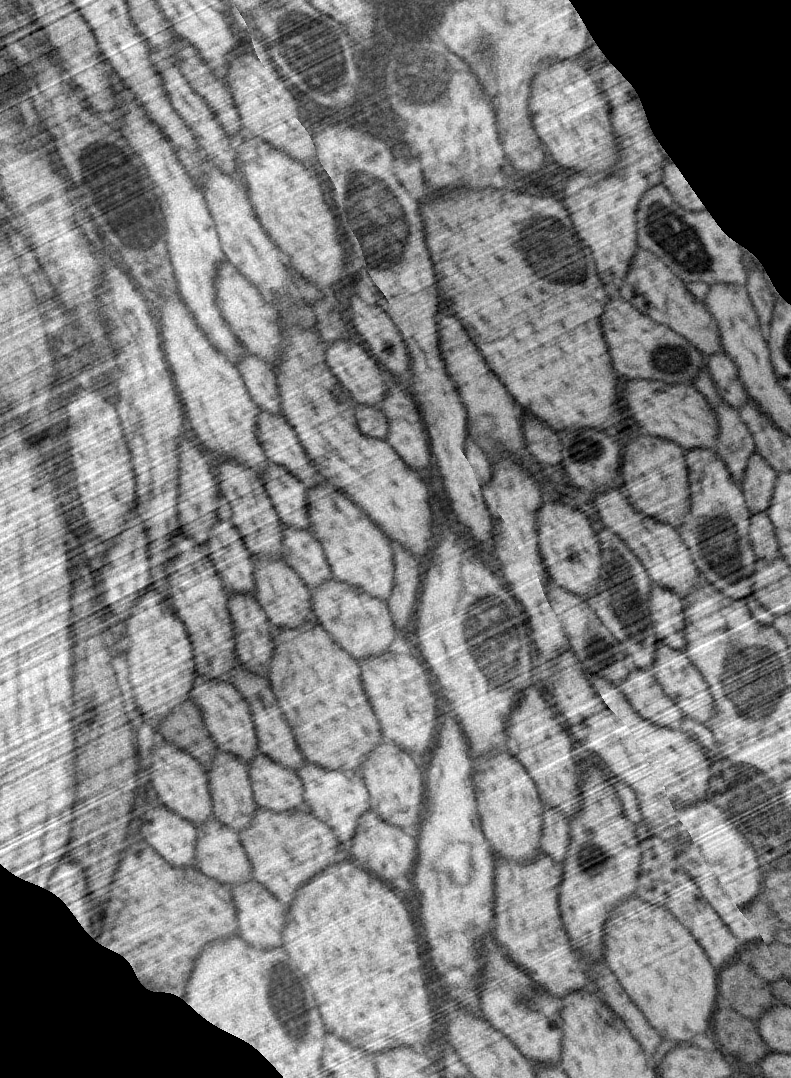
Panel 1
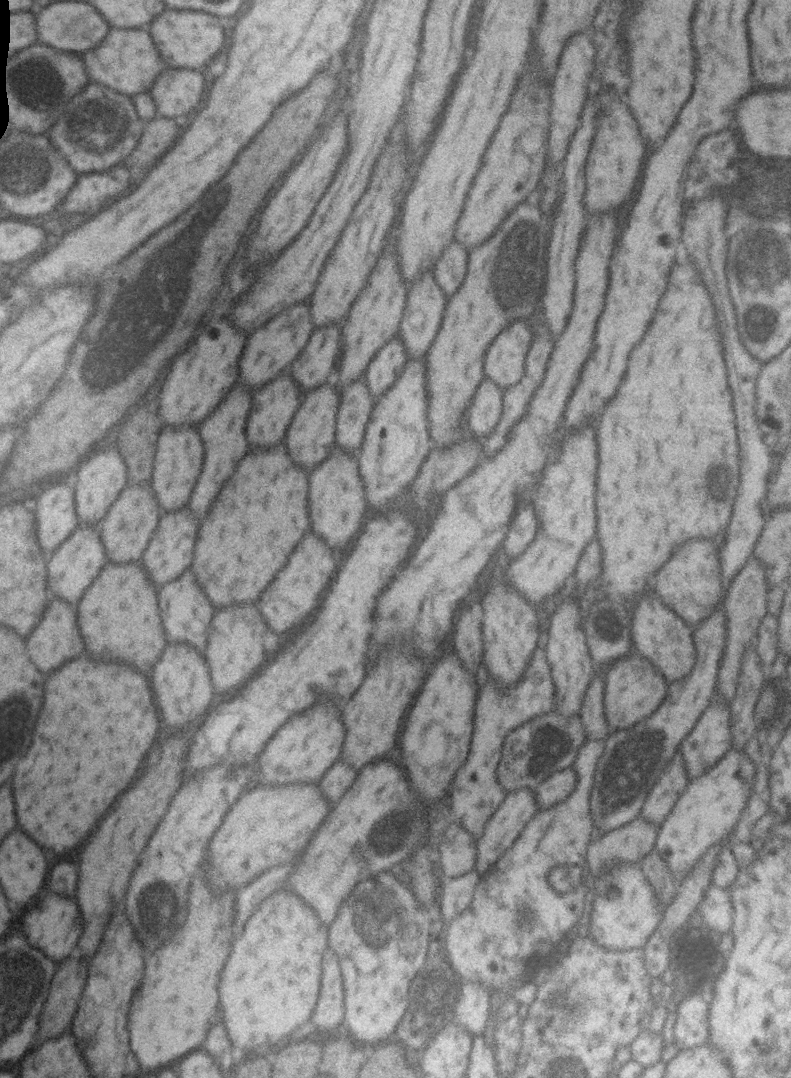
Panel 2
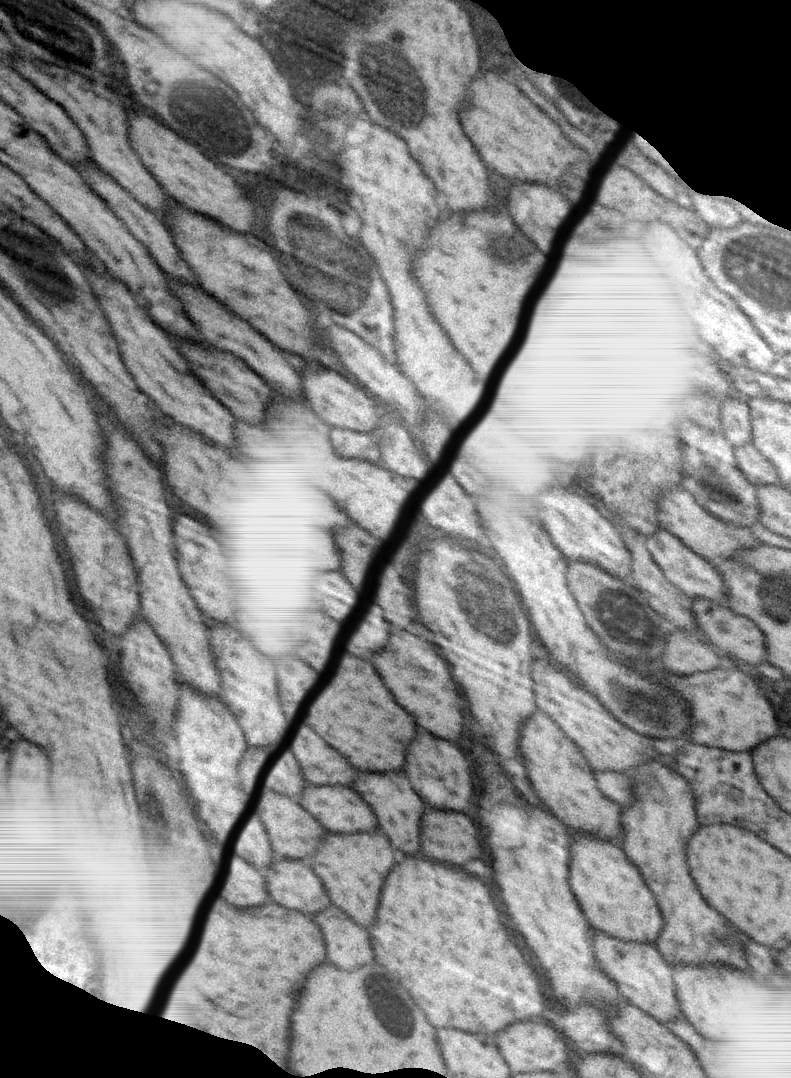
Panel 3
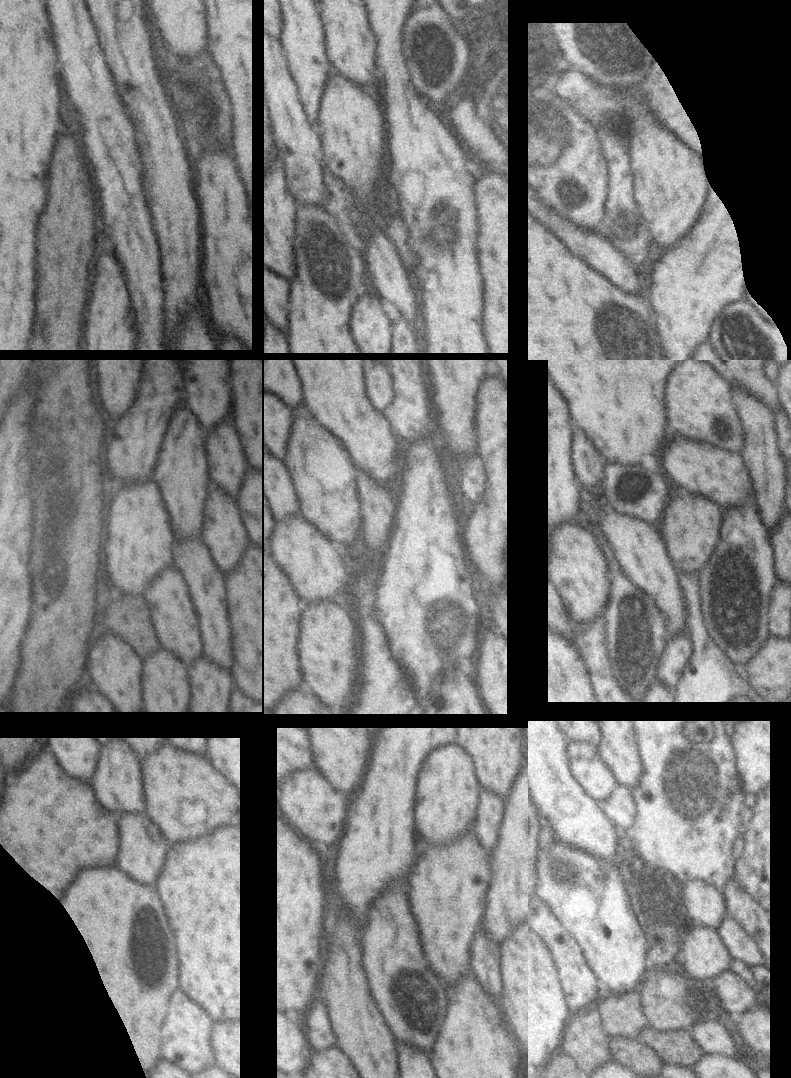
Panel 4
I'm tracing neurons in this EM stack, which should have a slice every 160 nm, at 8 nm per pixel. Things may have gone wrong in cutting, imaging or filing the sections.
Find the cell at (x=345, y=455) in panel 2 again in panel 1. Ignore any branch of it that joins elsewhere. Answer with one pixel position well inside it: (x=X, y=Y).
(x=359, y=622)

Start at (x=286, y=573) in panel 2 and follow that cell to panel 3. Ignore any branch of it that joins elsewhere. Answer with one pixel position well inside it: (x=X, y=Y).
(x=415, y=673)

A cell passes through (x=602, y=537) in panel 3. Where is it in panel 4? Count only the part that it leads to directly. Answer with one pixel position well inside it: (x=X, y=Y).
(x=578, y=568)

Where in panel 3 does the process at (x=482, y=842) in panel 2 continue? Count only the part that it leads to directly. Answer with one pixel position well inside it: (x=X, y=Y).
(x=738, y=636)

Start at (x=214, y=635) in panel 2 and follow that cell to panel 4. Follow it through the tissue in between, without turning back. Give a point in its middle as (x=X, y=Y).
(x=340, y=742)

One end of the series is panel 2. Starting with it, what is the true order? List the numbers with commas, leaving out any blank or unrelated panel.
2, 4, 1, 3

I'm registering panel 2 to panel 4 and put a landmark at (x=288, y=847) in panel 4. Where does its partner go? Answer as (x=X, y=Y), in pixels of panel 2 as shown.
(x=129, y=721)

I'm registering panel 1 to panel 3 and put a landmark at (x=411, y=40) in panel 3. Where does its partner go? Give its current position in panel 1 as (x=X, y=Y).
(x=517, y=33)

